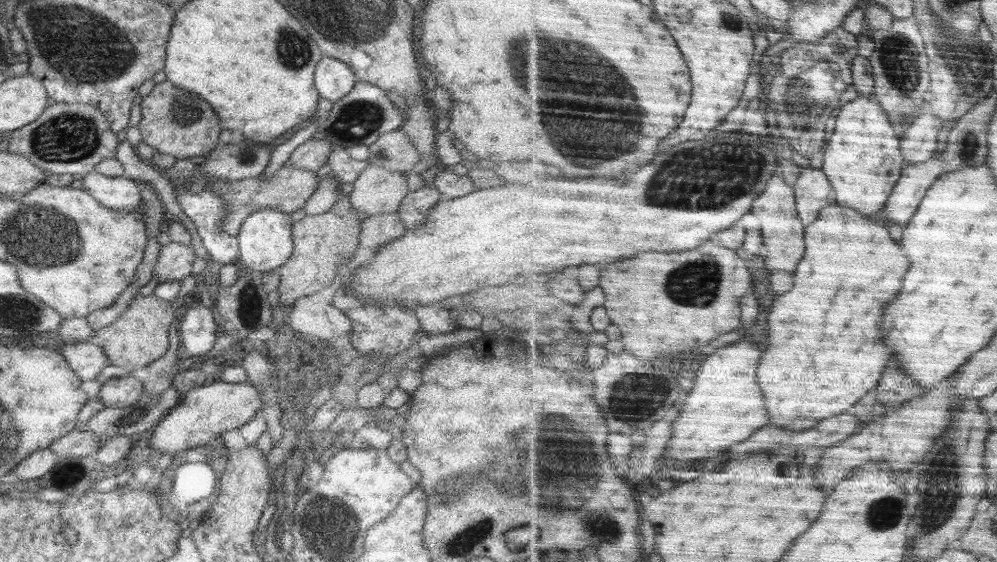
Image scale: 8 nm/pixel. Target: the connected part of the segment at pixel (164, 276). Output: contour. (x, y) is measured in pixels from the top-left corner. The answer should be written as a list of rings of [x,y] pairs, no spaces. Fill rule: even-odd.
[[[174,242],[162,245],[160,255],[152,270],[152,278],[156,279],[158,283],[181,283],[191,275],[191,267],[195,259],[196,254],[191,245],[183,246]]]

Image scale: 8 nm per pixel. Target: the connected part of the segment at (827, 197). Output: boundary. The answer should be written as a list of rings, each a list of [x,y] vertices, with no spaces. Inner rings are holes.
[[[806,170],[798,178],[796,186],[797,206],[806,228],[820,218],[822,210],[832,206],[834,186],[824,170]]]

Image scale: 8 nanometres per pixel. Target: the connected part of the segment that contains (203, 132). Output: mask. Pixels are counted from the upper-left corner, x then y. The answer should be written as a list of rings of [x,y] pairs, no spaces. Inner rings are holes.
[[[168,79],[156,83],[149,95],[142,99],[142,119],[137,125],[142,142],[152,146],[157,152],[176,159],[205,156],[218,147],[218,136],[223,129],[215,112],[202,98],[190,98],[184,90],[174,86]]]

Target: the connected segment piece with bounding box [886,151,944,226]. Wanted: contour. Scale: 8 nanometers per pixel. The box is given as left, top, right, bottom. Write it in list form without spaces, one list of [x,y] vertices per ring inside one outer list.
[[[944,151],[939,154],[936,153],[934,158],[928,162],[922,162],[922,164],[918,164],[918,166],[908,166],[900,182],[896,185],[894,193],[890,195],[890,202],[888,202],[888,206],[886,206],[886,212],[890,214],[890,216],[888,216],[888,222],[890,222],[890,224],[886,222],[886,226],[892,226],[892,224],[908,226],[908,224],[912,222],[912,216],[918,212],[918,208],[920,208],[922,200],[926,198],[928,191],[942,175],[944,175]]]

